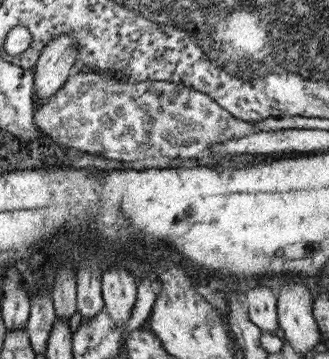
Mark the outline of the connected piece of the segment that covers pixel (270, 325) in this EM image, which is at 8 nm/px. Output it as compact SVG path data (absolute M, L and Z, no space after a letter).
M264 284L254 286L245 294L247 304L247 319L260 330L261 334L275 334L277 331L277 298L272 295L270 288Z

